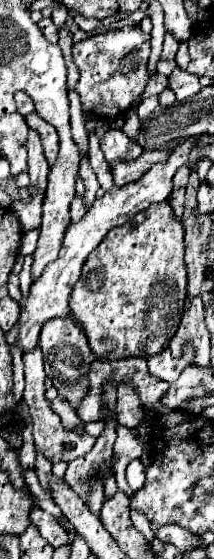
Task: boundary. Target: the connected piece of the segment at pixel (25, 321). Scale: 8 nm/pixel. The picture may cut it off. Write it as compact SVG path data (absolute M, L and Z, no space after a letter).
M186 139L182 145L178 145L178 149L172 151L168 161L154 165L148 173L144 173L140 177L140 181L134 181L134 183L128 183L128 185L122 185L122 187L114 185L110 191L104 193L104 197L94 201L94 205L86 211L86 215L78 223L68 225L66 237L64 237L64 243L62 243L62 251L60 251L58 259L52 261L44 269L40 279L36 279L32 283L30 293L26 297L26 303L22 305L22 311L20 311L20 317L18 317L18 323L16 323L18 329L20 329L18 339L16 339L16 347L20 347L22 353L32 351L38 345L38 335L40 335L40 329L42 329L44 321L48 321L52 317L66 317L70 313L68 299L70 299L70 293L72 293L78 277L80 277L82 265L88 259L88 255L102 243L104 235L112 227L124 225L128 219L132 219L132 215L136 215L138 211L146 209L148 205L168 199L168 195L172 191L172 177L174 177L176 169L186 163L190 143L194 143L194 139Z

